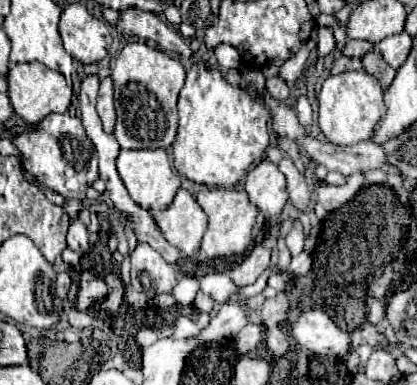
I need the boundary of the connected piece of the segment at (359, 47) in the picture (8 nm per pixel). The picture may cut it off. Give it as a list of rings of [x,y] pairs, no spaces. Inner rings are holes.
[[[347,40],[347,46],[343,50],[345,56],[349,58],[363,58],[367,52],[371,52],[375,46],[371,42],[363,42],[363,40]]]

